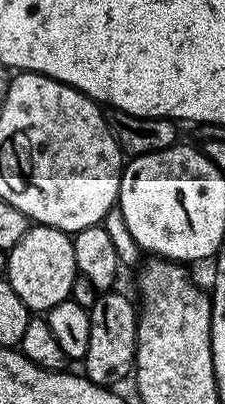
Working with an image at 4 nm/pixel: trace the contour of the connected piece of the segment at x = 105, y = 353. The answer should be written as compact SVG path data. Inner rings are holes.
M119 290L103 292L95 304L90 308L90 321L92 322L92 335L88 337L88 354L84 361L84 375L93 384L103 386L118 386L122 379L129 377L134 370L134 355L138 345L138 312L133 299L129 300L124 293Z

